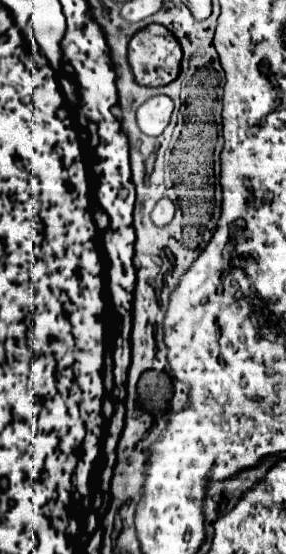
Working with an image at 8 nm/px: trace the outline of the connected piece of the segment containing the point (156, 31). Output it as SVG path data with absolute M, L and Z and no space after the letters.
M149 24L147 28L139 30L129 42L129 64L133 68L135 80L143 86L165 86L173 82L179 74L181 58L183 52L177 38L161 24Z

